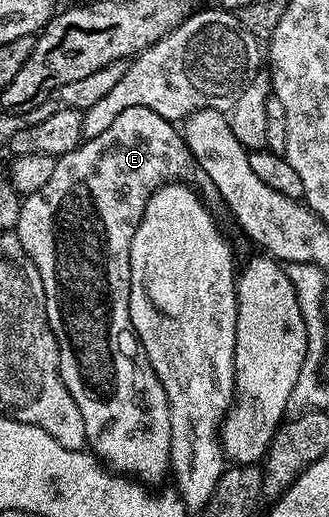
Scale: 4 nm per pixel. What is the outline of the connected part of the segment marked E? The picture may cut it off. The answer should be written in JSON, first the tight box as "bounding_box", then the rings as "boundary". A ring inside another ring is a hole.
{"bounding_box":[16,107,192,485],"boundary":[[[147,107],[124,109],[124,113],[120,113],[120,117],[116,117],[116,121],[112,121],[112,125],[108,125],[108,129],[100,133],[100,137],[87,139],[79,143],[75,151],[57,156],[51,179],[42,188],[36,189],[36,193],[23,198],[20,221],[16,228],[20,245],[24,245],[28,257],[32,257],[36,269],[40,269],[40,281],[44,281],[48,321],[60,349],[60,377],[64,385],[68,385],[68,393],[72,393],[72,401],[76,401],[80,409],[80,417],[84,417],[86,447],[111,471],[133,477],[143,485],[158,485],[154,483],[160,482],[165,475],[167,478],[170,471],[170,410],[164,385],[160,385],[156,373],[150,368],[148,357],[142,352],[142,343],[130,320],[130,246],[152,193],[171,181],[185,180],[190,167],[192,168],[192,156],[186,147],[186,140],[171,120],[160,117],[160,113],[152,113],[152,109]]]}

